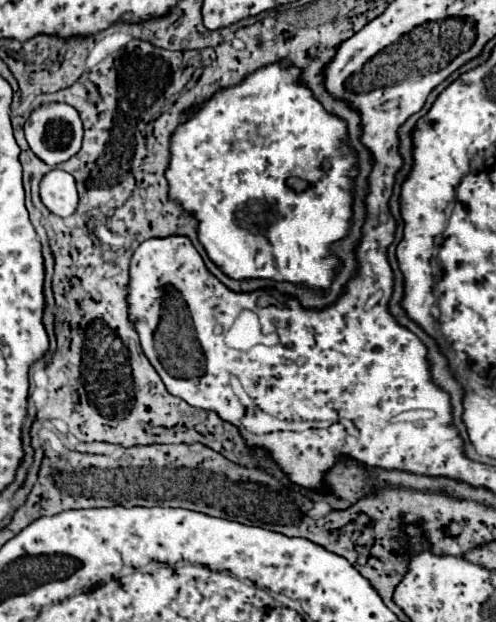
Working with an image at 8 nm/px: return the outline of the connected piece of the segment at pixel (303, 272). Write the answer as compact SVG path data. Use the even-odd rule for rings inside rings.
M269 65L263 67L251 75L245 77L243 83L237 87L229 87L225 91L215 93L205 105L197 107L187 123L177 127L171 139L171 163L169 171L165 173L169 179L169 195L171 199L181 201L181 205L195 213L199 219L199 241L205 245L209 257L233 279L249 279L249 277L261 277L261 279L275 279L275 281L293 281L293 283L305 283L309 287L327 289L331 283L331 277L337 267L337 259L329 253L329 245L333 241L343 237L349 229L351 219L351 191L345 191L343 181L343 167L355 167L355 155L347 147L347 127L341 119L329 115L319 101L313 99L311 91L297 83L299 81L299 69L297 67L283 67L283 65Z

